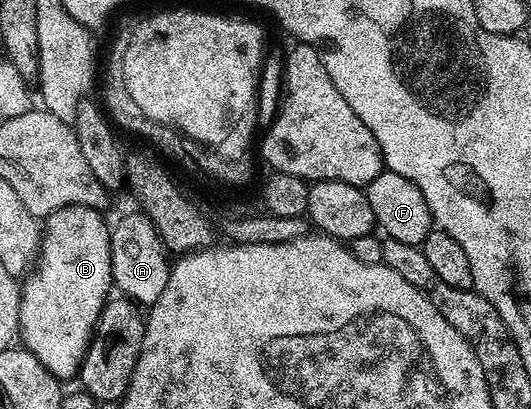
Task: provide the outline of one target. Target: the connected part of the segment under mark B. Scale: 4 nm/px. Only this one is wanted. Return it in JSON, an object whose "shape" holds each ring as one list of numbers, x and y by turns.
{"shape":[[68,205,50,213,43,221,41,252,35,268,23,281,20,340,25,340,22,341,24,348,30,349,51,371,51,375,59,379,76,378,80,374,85,353,89,350,89,342,93,340,93,330,97,328,99,315,114,288,111,229,108,224,105,226,101,216,98,210,82,205]]}

